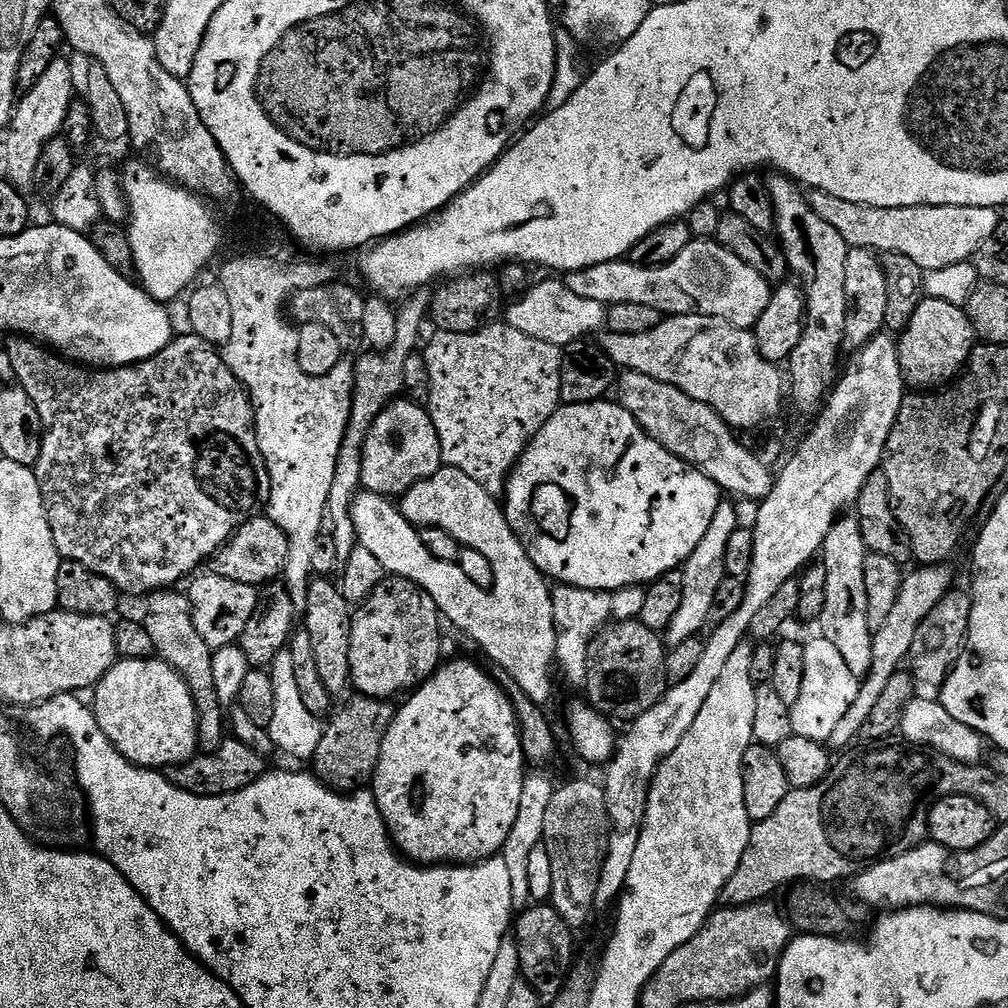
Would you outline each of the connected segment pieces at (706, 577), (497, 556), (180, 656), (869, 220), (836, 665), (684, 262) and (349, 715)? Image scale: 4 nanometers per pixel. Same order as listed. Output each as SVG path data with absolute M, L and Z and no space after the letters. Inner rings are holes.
M722 502L718 510L714 510L714 518L710 521L710 527L706 529L706 535L702 537L702 542L694 546L694 554L682 565L684 573L684 585L682 586L682 606L678 614L674 614L674 622L670 622L666 633L666 644L669 649L682 646L682 642L697 639L701 635L700 631L704 627L709 627L708 619L716 608L716 595L718 588L722 586L725 577L728 576L726 570L726 548L730 543L730 538L741 527L742 520L736 513L736 508L728 502Z
M448 465L442 466L437 474L416 483L400 498L400 510L387 496L379 496L373 492L360 491L352 503L354 530L359 547L370 550L378 562L382 562L388 576L401 576L414 582L438 606L441 617L457 616L456 624L505 672L511 683L520 687L530 698L530 702L548 706L552 700L552 668L556 663L556 623L554 622L554 602L552 588L543 572L534 566L532 559L526 554L524 543L513 532L509 520L505 516L503 505L497 497L489 494L474 478L467 477L462 470ZM418 528L436 528L446 531L461 547L478 550L485 554L494 571L492 588L479 588L462 574L459 563L442 562L442 558L434 558L430 550L422 542ZM500 599L500 608L494 608Z
M161 590L147 597L148 617L142 620L145 630L156 647L156 656L170 665L186 682L196 707L198 722L198 748L201 753L219 752L222 742L229 735L230 720L226 715L226 706L218 698L218 689L214 686L213 648L206 646L202 634L194 626L192 607L187 595L180 590Z
M807 193L810 206L822 222L830 222L849 248L868 248L871 252L883 254L906 254L925 273L954 266L955 263L971 261L976 251L994 234L1002 219L994 208L982 206L906 206L905 208L879 208L854 202L842 202L834 194Z
M823 638L807 641L806 679L802 681L802 695L792 707L792 731L802 738L831 741L834 730L838 730L838 722L846 718L846 712L854 706L854 700L860 693L861 681L850 674L850 666L846 666L846 658L838 654L835 646Z
M694 238L686 250L678 254L678 258L653 268L645 268L643 264L621 258L569 272L566 283L574 294L605 306L634 302L634 306L654 306L654 310L668 318L713 316L730 322L736 328L749 330L755 329L774 291L773 285L762 278L758 270L746 266L738 254L719 244L715 238Z
M359 694L353 697L353 700L326 724L324 737L322 742L318 742L318 750L314 757L315 775L329 788L341 794L351 794L371 785L378 758L382 754L386 730L396 716L396 708L389 701L375 700Z

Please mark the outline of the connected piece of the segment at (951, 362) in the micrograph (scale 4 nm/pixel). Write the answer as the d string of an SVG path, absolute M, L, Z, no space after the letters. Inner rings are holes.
M926 298L914 310L914 318L899 333L900 369L905 385L912 390L936 390L955 381L972 357L974 333L967 311L950 302Z

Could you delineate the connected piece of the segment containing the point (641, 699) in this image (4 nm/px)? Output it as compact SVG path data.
M639 620L612 622L596 637L592 646L592 658L588 662L588 683L586 685L587 703L613 722L637 720L646 710L658 706L658 702L668 693L670 681L666 674L668 652L661 633L650 630Z

